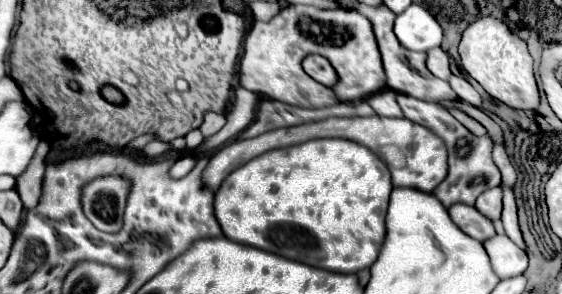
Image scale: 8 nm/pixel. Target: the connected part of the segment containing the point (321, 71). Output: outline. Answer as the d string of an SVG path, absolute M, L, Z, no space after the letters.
M318 54L306 56L302 60L302 68L310 78L314 78L316 82L320 82L324 86L334 86L338 80L338 76L334 74L334 68L326 62L326 58L322 58Z

